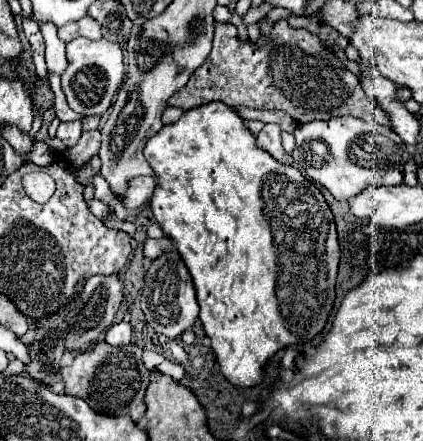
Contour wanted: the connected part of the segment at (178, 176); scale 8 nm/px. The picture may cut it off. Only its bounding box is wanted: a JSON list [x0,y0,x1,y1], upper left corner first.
[144,102,340,386]

